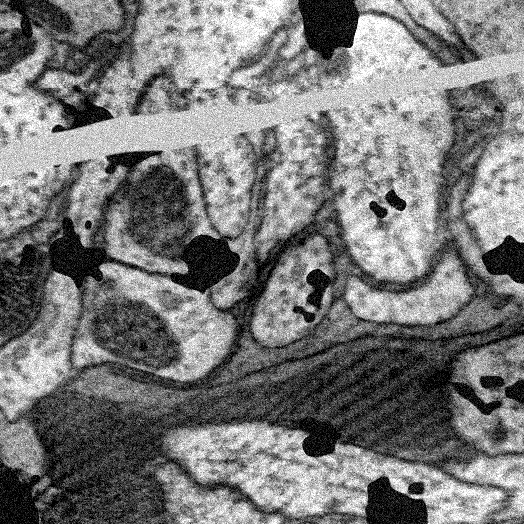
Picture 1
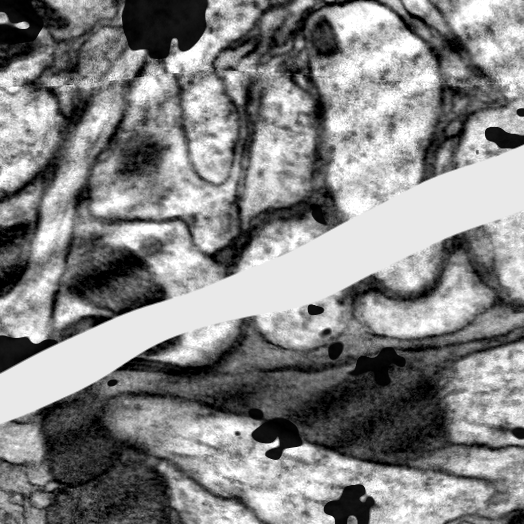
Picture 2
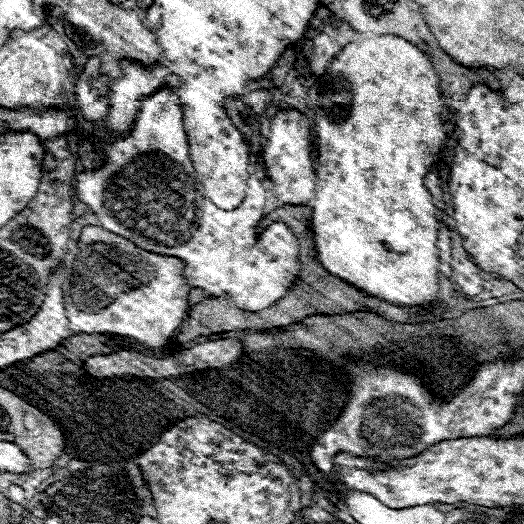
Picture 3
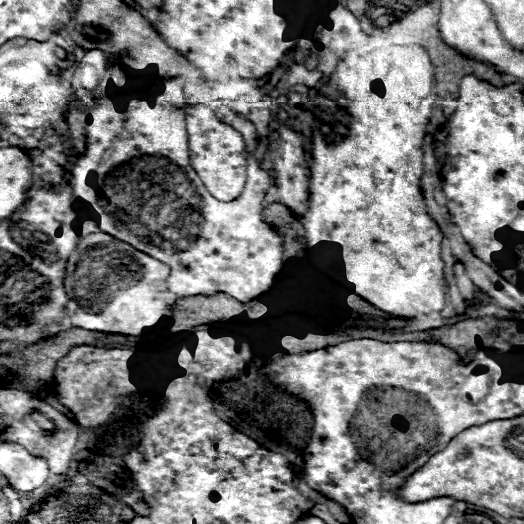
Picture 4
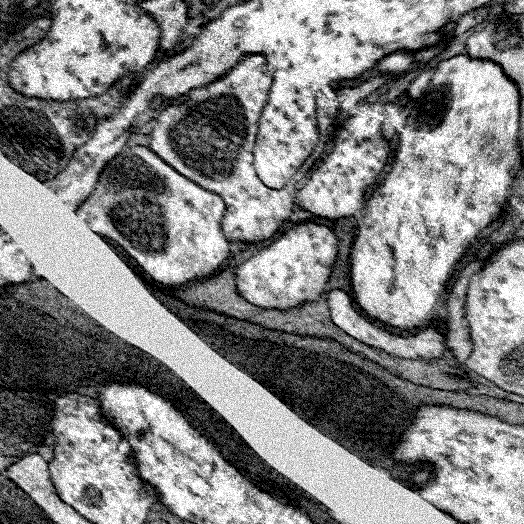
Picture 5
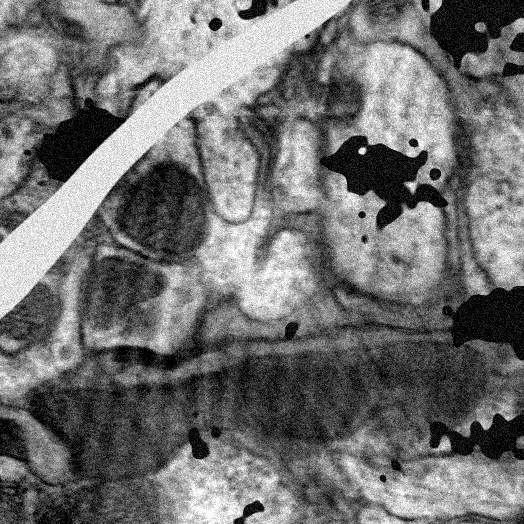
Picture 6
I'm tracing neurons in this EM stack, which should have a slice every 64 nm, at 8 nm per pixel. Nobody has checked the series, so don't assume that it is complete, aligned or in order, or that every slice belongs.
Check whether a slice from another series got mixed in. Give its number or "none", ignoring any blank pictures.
none

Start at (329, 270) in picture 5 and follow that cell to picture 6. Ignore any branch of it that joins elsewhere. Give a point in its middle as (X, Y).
(164, 212)

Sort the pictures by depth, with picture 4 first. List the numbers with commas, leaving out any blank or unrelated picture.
4, 3, 6, 5, 1, 2

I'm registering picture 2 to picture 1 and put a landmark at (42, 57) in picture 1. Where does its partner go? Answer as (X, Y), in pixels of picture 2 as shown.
(38, 57)

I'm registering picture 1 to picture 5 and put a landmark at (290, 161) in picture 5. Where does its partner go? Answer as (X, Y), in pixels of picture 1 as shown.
(240, 195)

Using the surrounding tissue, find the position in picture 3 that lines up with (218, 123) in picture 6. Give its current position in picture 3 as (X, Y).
(206, 108)

